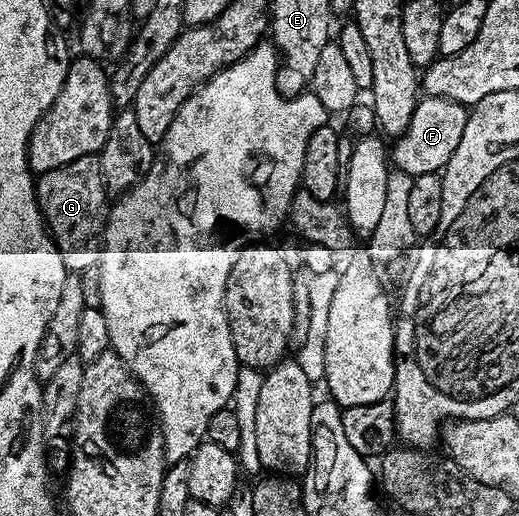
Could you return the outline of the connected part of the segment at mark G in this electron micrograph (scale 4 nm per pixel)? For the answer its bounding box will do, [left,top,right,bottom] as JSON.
[35,156,110,274]

